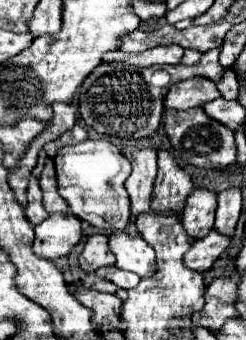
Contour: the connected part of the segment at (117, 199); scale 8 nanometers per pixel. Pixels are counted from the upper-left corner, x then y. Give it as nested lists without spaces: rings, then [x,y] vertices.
[[[86,139],[76,145],[64,145],[54,157],[58,193],[66,199],[70,211],[98,229],[126,229],[130,225],[130,195],[124,187],[132,167],[120,149],[106,139]]]

